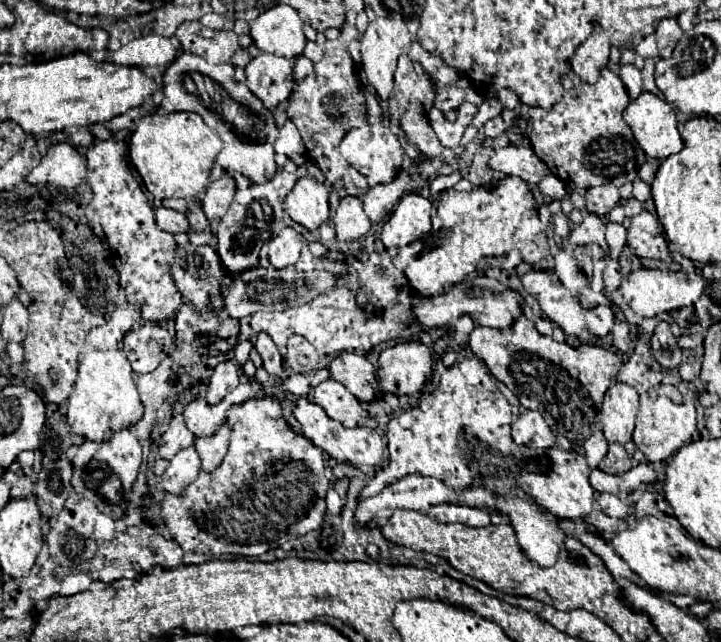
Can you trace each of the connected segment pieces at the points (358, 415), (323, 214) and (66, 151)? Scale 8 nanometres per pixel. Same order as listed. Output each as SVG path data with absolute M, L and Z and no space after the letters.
M327 380L313 388L313 402L343 428L355 428L363 424L361 404L345 390L343 384Z
M301 176L285 196L285 210L305 228L321 226L329 216L327 190L311 176Z
M55 144L41 158L39 166L27 172L25 182L29 184L59 184L59 186L79 186L87 174L87 166L79 152L69 144Z

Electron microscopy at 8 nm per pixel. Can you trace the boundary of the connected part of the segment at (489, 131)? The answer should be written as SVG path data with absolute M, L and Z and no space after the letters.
M501 115L487 120L483 126L483 134L485 134L487 138L496 138L503 132L505 132L505 122L503 122Z

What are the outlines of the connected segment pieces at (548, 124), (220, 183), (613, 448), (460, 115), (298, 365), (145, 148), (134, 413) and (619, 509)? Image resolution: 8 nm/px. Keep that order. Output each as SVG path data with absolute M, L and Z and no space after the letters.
M603 68L593 84L585 80L577 82L551 108L530 108L532 131L528 137L535 156L545 166L555 168L559 178L577 188L631 182L645 162L645 154L621 118L627 104L629 94L621 80Z
M229 176L217 178L205 188L201 208L209 220L219 220L227 212L231 200L233 200L233 188L235 188L235 182Z
M609 444L609 452L605 454L605 458L599 462L599 470L601 472L609 472L609 474L623 474L631 468L631 458L629 454L623 450L621 444Z
M463 102L463 104L457 108L457 122L459 122L459 124L463 124L463 126L471 124L471 120L473 120L475 112L477 112L477 106L475 106L475 104Z
M291 336L287 342L287 356L285 356L285 364L293 370L293 372L301 372L307 374L309 370L315 370L319 362L319 354L315 352L315 348L301 336Z
M193 112L148 114L135 122L135 130L128 144L131 163L139 170L147 190L155 200L189 198L203 190L209 180L215 156L223 144L219 134L209 128L201 116Z
M89 348L81 352L79 374L75 390L67 402L67 428L91 440L109 438L109 434L121 426L133 424L143 414L143 404L133 380L129 360L119 348Z
M601 492L597 496L597 504L599 508L609 514L609 516L617 516L617 518L625 518L627 512L629 512L629 504L625 500L621 500L619 496L613 496L613 494L607 494L607 492Z

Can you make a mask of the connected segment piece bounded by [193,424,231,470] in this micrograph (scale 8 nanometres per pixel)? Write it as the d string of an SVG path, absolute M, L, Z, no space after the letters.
M223 424L215 434L195 438L193 446L199 452L203 470L213 470L213 468L217 468L221 464L221 460L223 460L223 456L227 452L227 446L229 446L229 432L231 432L229 424Z

